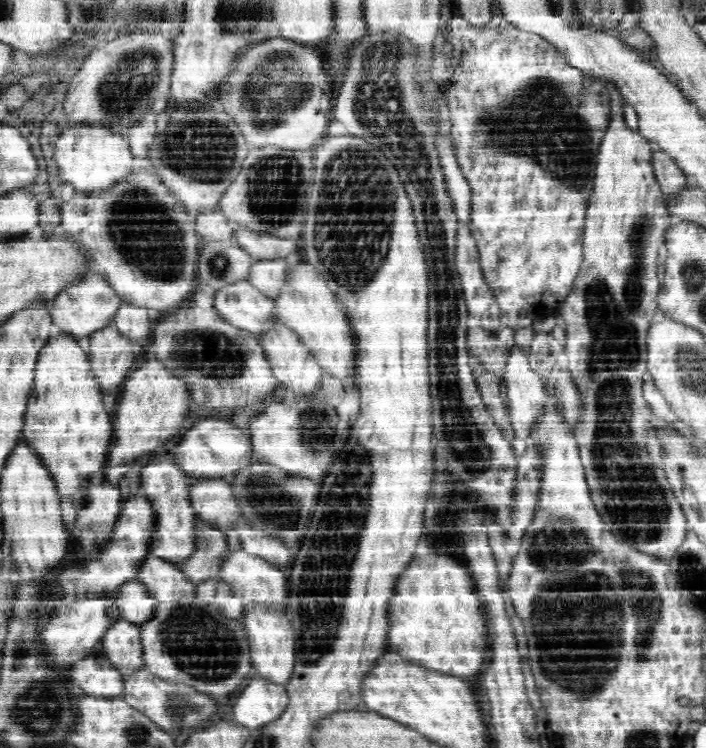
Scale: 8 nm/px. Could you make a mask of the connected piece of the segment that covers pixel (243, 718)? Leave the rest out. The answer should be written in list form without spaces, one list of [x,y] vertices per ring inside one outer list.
[[[256,678],[238,696],[234,704],[234,722],[254,732],[278,720],[288,705],[287,685]]]

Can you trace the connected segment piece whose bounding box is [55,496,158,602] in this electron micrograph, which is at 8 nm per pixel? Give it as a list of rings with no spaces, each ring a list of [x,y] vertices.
[[[146,496],[128,498],[122,510],[118,528],[114,532],[114,538],[107,544],[102,554],[94,556],[94,558],[100,558],[100,562],[88,562],[84,568],[66,567],[66,570],[60,571],[55,582],[55,590],[56,593],[63,594],[63,602],[76,601],[76,598],[85,594],[118,592],[123,584],[136,579],[150,554],[148,548],[152,546],[152,540],[154,540],[156,522],[158,522],[156,512],[152,508],[152,502]]]

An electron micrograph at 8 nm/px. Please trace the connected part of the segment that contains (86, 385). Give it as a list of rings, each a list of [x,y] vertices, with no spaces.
[[[60,334],[50,339],[40,351],[17,445],[24,443],[32,454],[36,452],[56,484],[58,498],[70,498],[78,506],[76,500],[86,500],[90,476],[104,468],[114,432],[88,355],[73,337],[66,336]]]

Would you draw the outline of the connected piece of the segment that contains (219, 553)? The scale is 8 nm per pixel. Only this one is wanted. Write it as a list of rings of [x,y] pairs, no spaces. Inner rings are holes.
[[[210,526],[198,528],[198,550],[188,559],[188,562],[183,563],[186,574],[198,583],[211,579],[212,576],[219,577],[218,574],[221,573],[222,566],[225,563],[224,558],[232,553],[228,542],[229,536],[223,530],[210,528]]]

